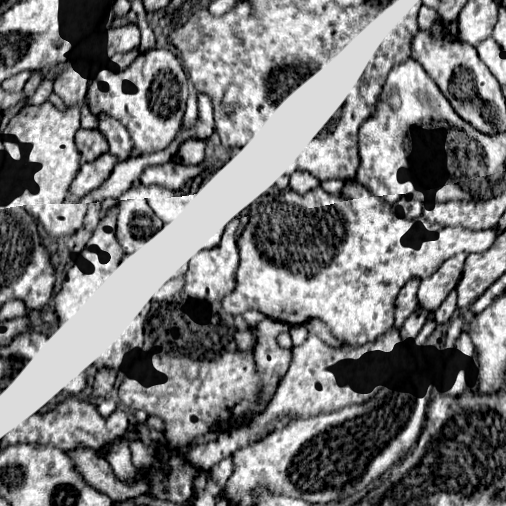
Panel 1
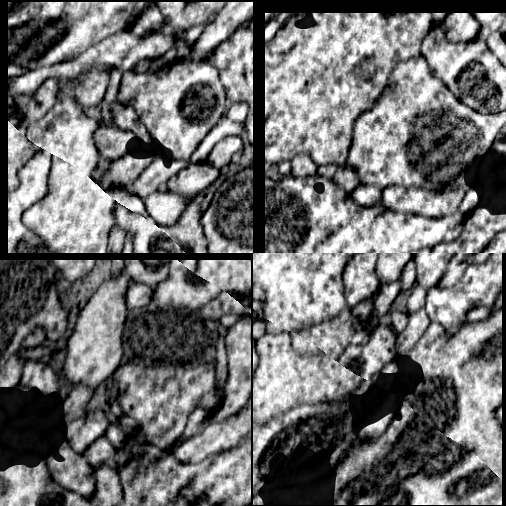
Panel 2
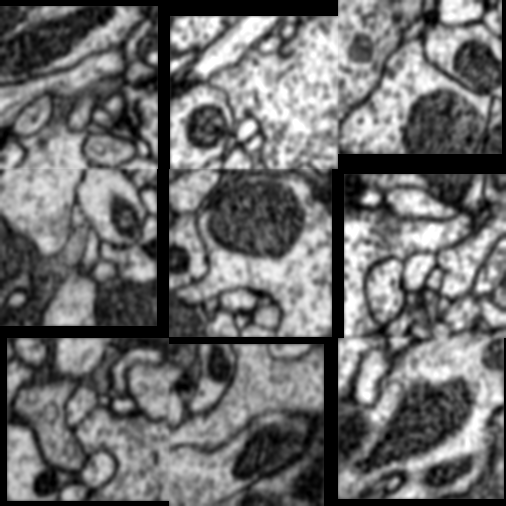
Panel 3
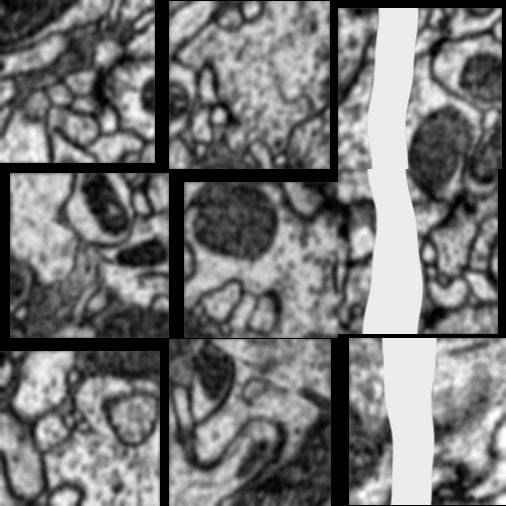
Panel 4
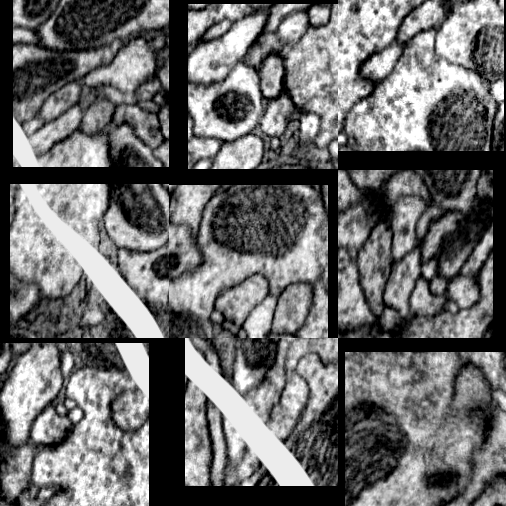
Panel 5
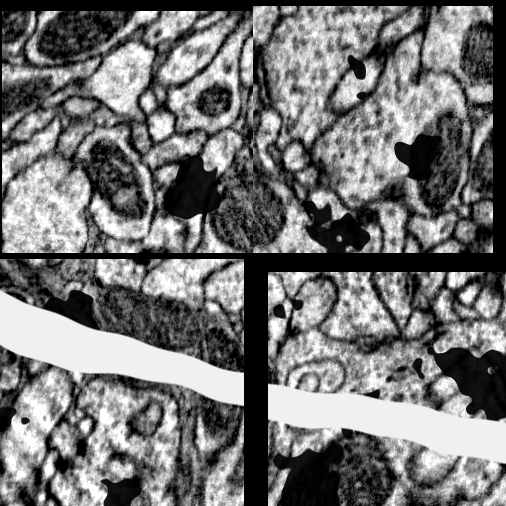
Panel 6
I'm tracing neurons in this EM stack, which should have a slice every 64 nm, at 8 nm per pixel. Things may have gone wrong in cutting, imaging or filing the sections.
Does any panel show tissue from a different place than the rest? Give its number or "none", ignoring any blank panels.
none

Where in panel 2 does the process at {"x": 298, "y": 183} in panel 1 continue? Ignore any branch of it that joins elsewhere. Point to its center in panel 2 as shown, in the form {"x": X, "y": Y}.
{"x": 303, "y": 166}

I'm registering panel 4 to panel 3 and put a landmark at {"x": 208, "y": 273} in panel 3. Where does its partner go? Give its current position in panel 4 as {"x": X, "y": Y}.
{"x": 196, "y": 277}

